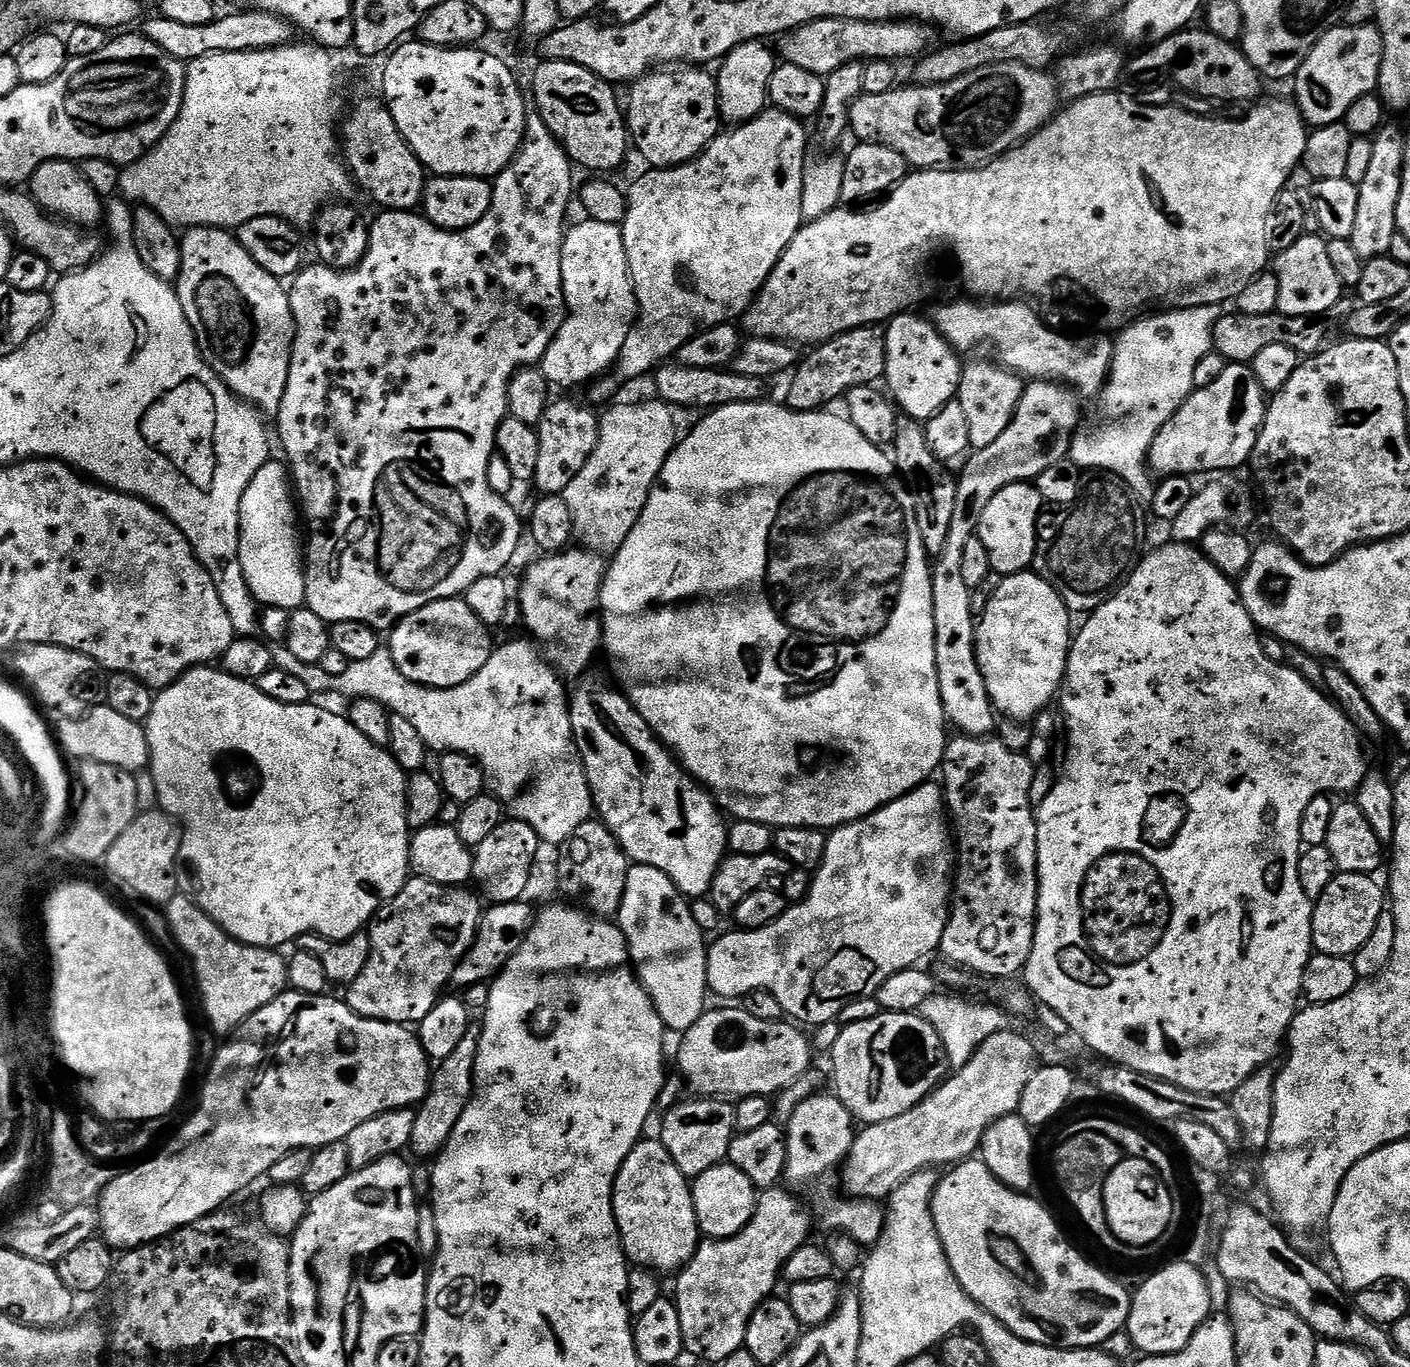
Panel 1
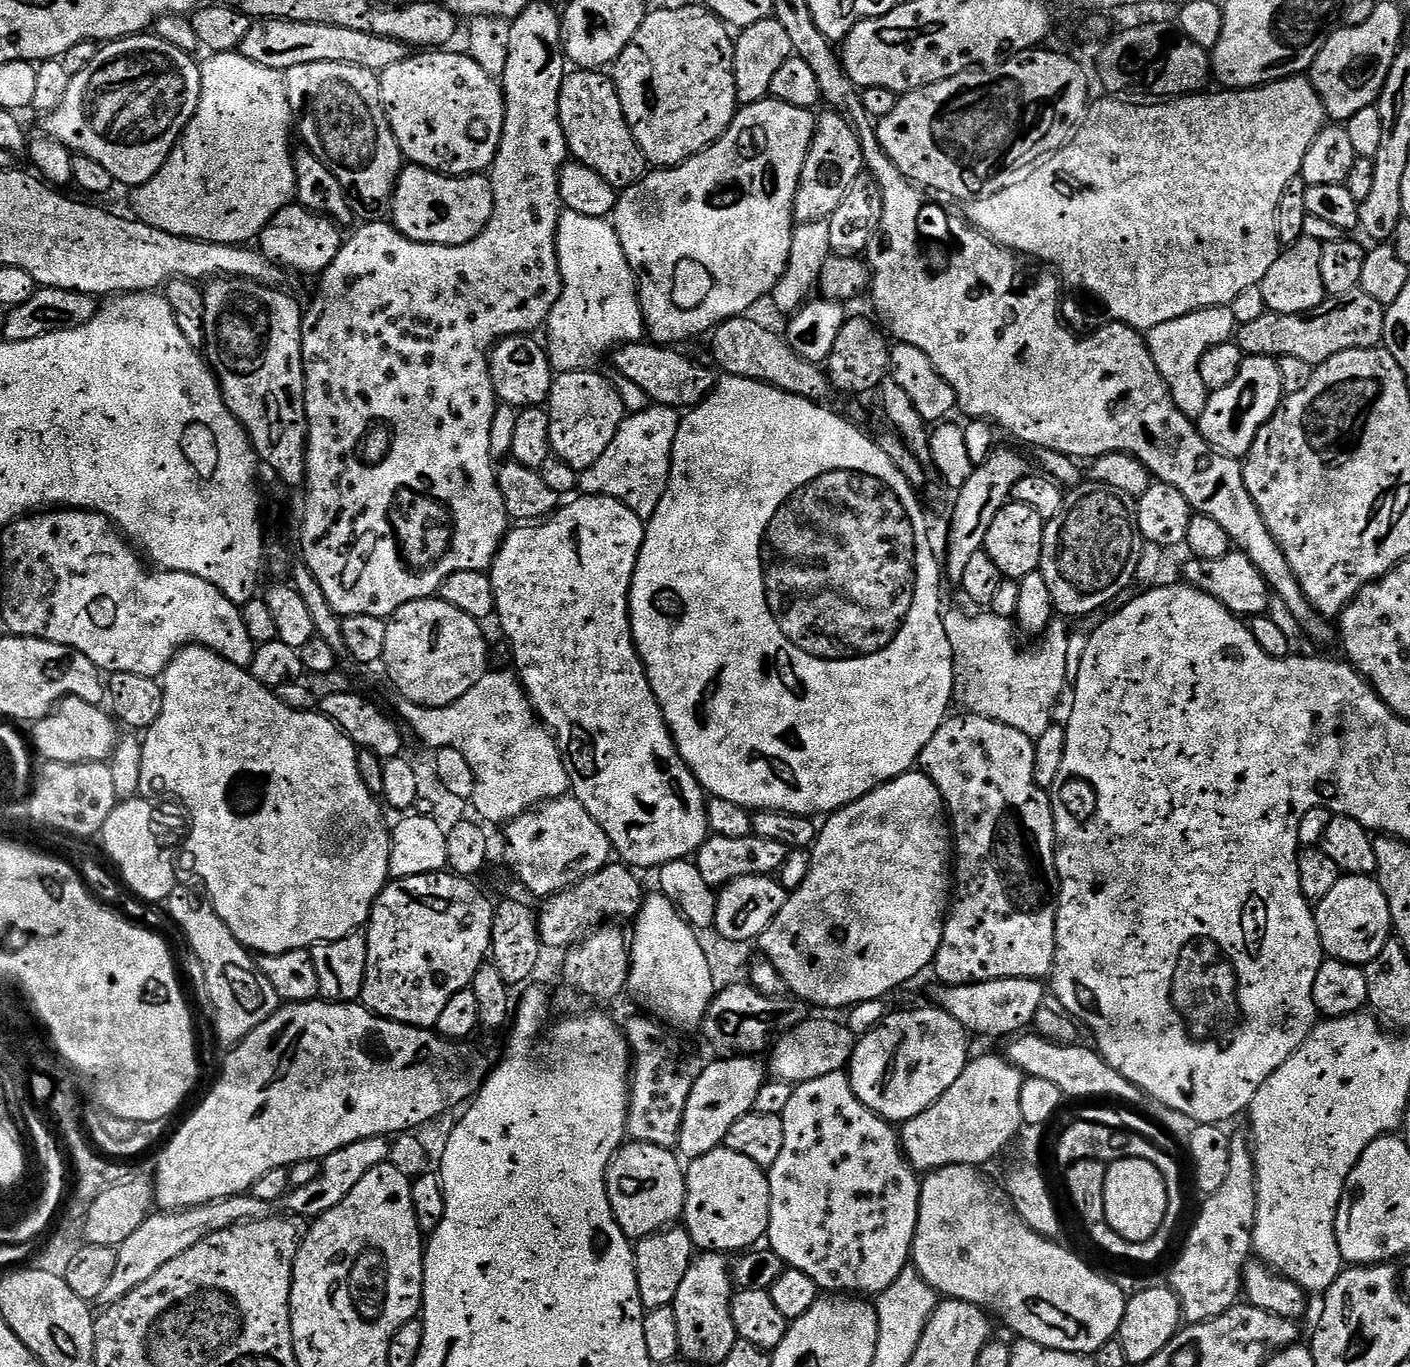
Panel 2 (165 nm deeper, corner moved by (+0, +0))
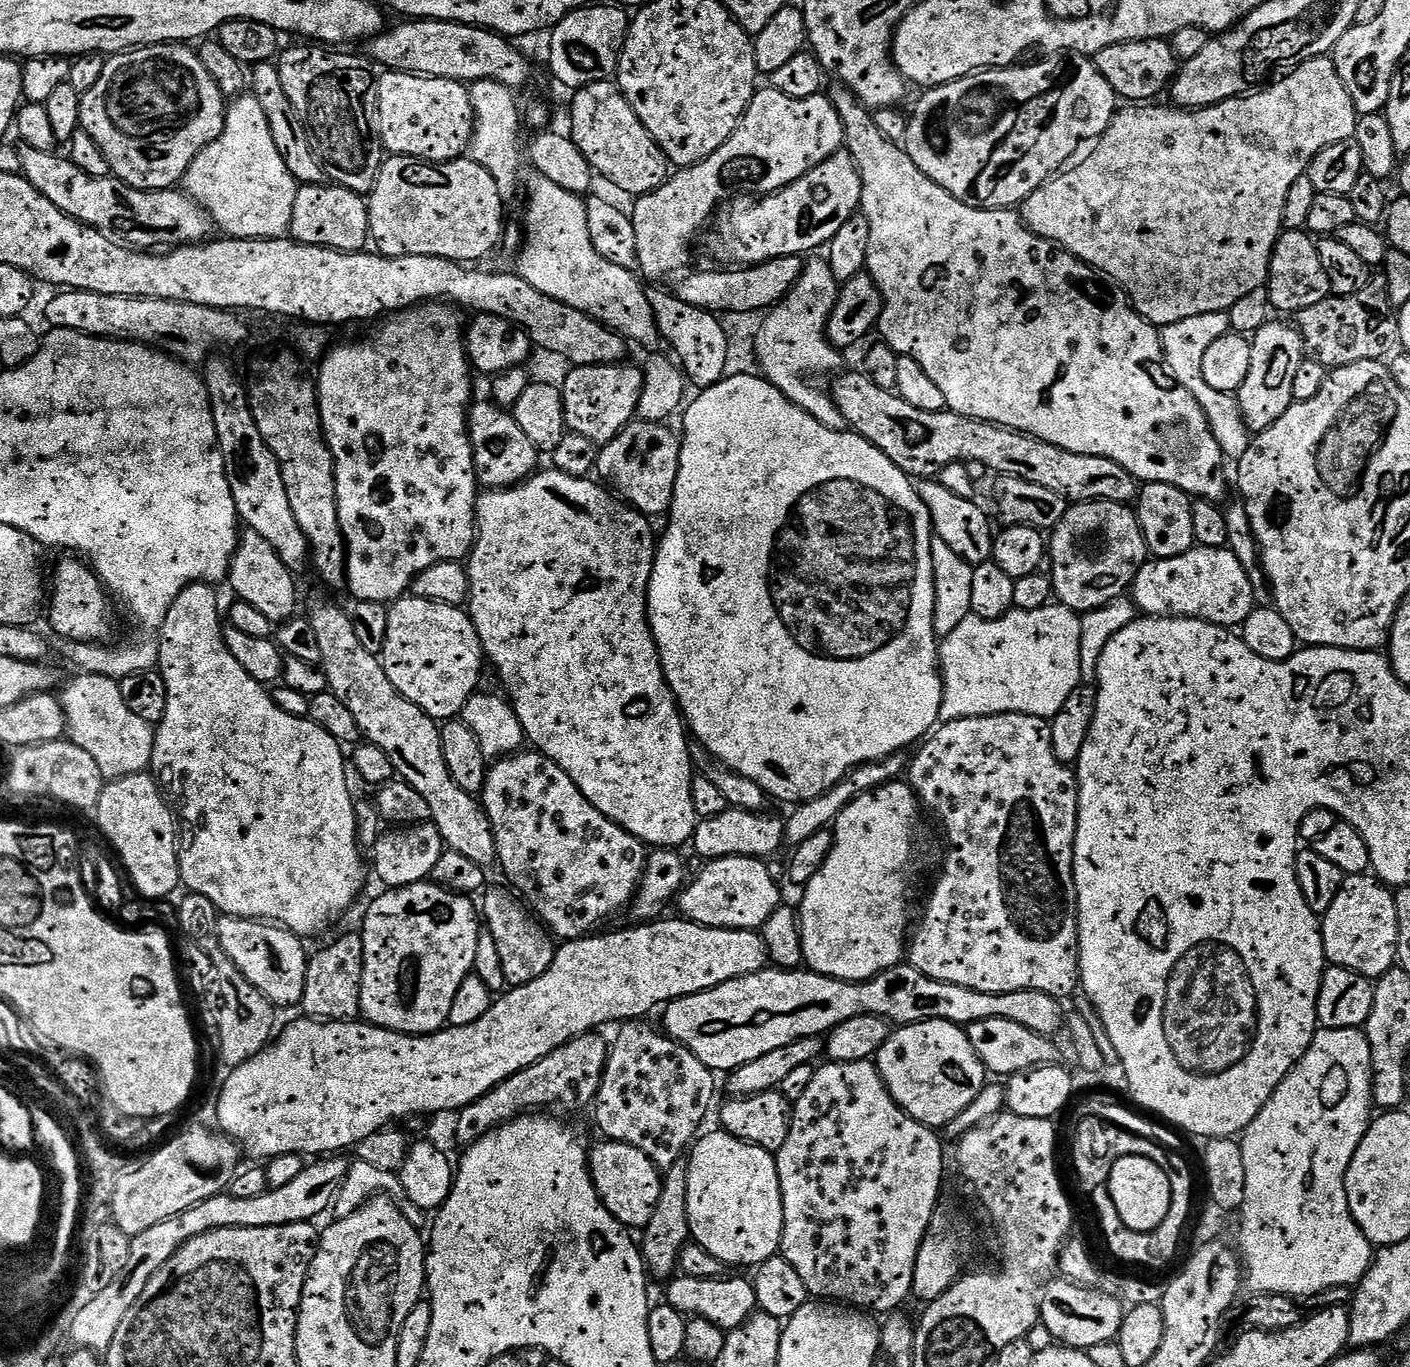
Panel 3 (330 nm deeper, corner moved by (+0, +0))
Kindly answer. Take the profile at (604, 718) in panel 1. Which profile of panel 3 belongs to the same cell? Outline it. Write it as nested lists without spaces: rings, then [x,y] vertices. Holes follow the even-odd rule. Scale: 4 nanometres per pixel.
[[[557,470],[549,471],[537,471],[523,484],[515,484],[512,488],[485,491],[477,499],[476,543],[472,545],[466,560],[470,578],[466,611],[472,617],[476,632],[480,636],[480,647],[484,649],[485,657],[500,671],[503,691],[516,711],[518,722],[524,728],[527,743],[535,751],[552,759],[559,768],[566,770],[574,786],[578,786],[584,797],[599,812],[606,814],[610,822],[622,826],[622,830],[634,834],[634,838],[653,849],[679,849],[680,844],[687,845],[691,841],[698,823],[692,797],[694,765],[690,736],[676,704],[676,696],[666,682],[658,646],[654,642],[652,628],[648,625],[648,583],[656,561],[658,543],[657,533],[652,533],[653,521],[629,506],[623,499],[617,498],[595,479],[580,479]]]

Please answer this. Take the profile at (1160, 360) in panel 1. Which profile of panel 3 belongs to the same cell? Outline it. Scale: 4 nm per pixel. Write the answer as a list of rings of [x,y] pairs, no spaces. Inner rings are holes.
[[[1227,312],[1214,314],[1197,314],[1195,318],[1182,318],[1182,322],[1165,324],[1159,329],[1160,347],[1164,350],[1164,362],[1167,371],[1176,383],[1181,384],[1194,398],[1198,398],[1198,406],[1206,414],[1206,422],[1210,422],[1210,430],[1214,438],[1218,438],[1218,446],[1225,457],[1239,458],[1246,454],[1250,443],[1250,433],[1242,418],[1240,401],[1231,392],[1219,392],[1206,386],[1206,378],[1202,378],[1202,354],[1218,338],[1229,335],[1230,325]]]

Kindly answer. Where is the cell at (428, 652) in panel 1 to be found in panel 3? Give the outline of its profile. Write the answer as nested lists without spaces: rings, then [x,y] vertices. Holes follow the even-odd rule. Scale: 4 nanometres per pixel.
[[[408,594],[388,608],[382,663],[386,678],[394,682],[398,694],[414,702],[414,706],[421,708],[433,720],[443,722],[457,719],[463,713],[466,702],[476,692],[479,672],[486,663],[486,657],[472,617],[463,607],[446,606]]]

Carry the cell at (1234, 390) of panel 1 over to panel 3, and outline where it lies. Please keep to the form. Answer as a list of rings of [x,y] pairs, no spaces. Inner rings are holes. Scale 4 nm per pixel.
[[[1266,323],[1251,337],[1250,374],[1246,374],[1246,382],[1242,382],[1238,393],[1242,418],[1249,433],[1255,434],[1274,426],[1294,402],[1294,374],[1306,359],[1306,353],[1300,329],[1288,324]]]

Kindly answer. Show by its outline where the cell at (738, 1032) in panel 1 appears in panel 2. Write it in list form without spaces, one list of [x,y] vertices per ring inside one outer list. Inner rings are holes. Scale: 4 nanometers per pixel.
[[[809,1018],[792,1031],[783,1033],[771,1045],[770,1072],[775,1079],[785,1080],[787,1084],[793,1086],[805,1084],[814,1078],[826,1078],[826,1074],[843,1072],[849,1067],[853,1047],[854,1037],[847,1027],[840,1025],[839,1028],[832,1020]]]

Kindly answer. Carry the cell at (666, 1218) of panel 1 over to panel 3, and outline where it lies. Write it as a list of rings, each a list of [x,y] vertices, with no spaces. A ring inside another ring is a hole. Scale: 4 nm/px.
[[[616,1140],[603,1142],[590,1152],[592,1181],[600,1200],[614,1214],[619,1224],[629,1230],[643,1230],[654,1214],[654,1206],[658,1206],[660,1186],[662,1183],[661,1169],[657,1168],[642,1150],[629,1144],[619,1144]]]

